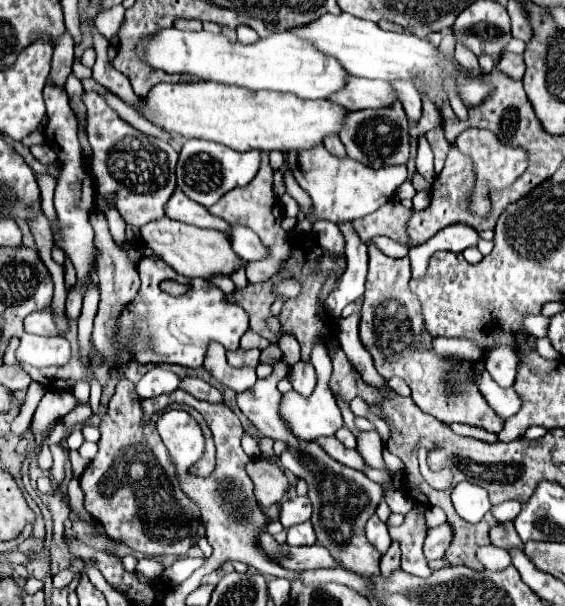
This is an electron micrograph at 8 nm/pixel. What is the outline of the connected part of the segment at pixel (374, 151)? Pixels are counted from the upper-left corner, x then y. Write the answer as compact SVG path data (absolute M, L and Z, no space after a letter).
M396 102L390 108L380 110L358 110L350 112L342 132L340 140L348 150L348 156L356 162L362 162L370 168L384 168L384 166L396 166L406 164L410 158L410 134L408 134L408 118L404 114L404 108L400 102Z

